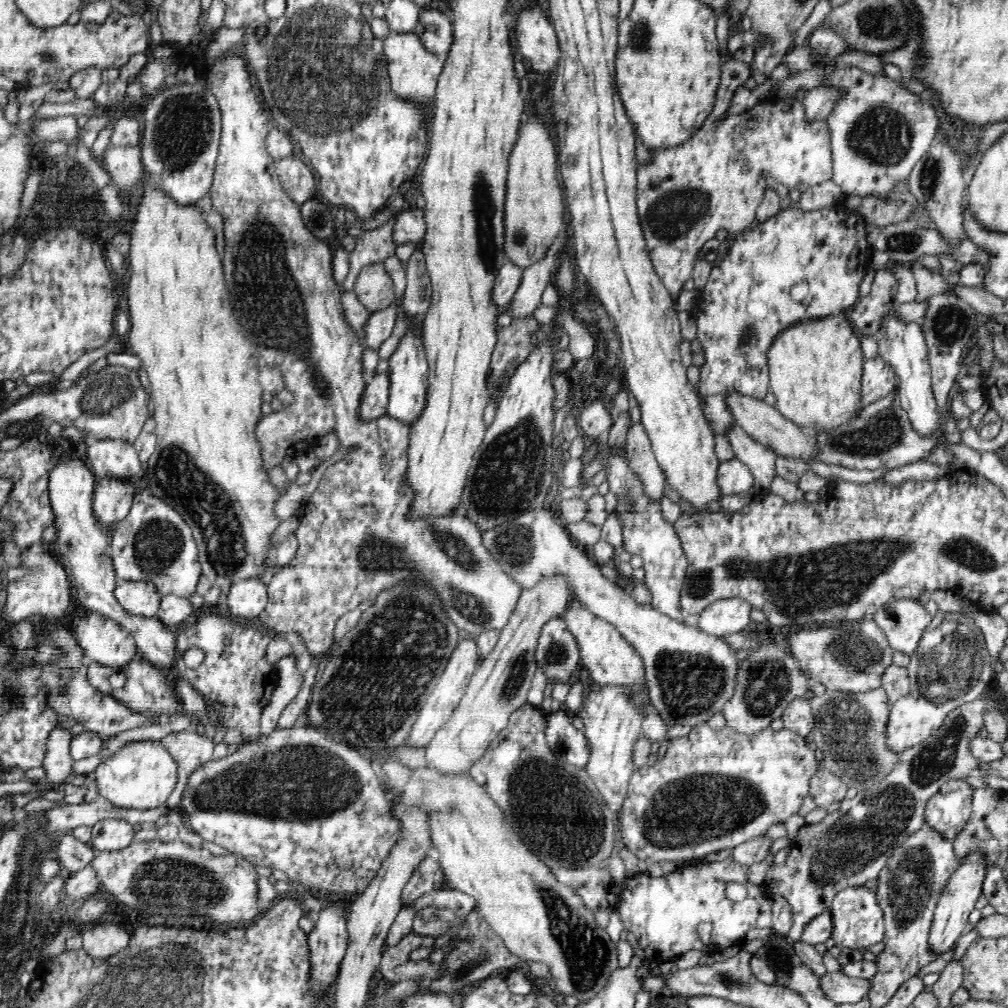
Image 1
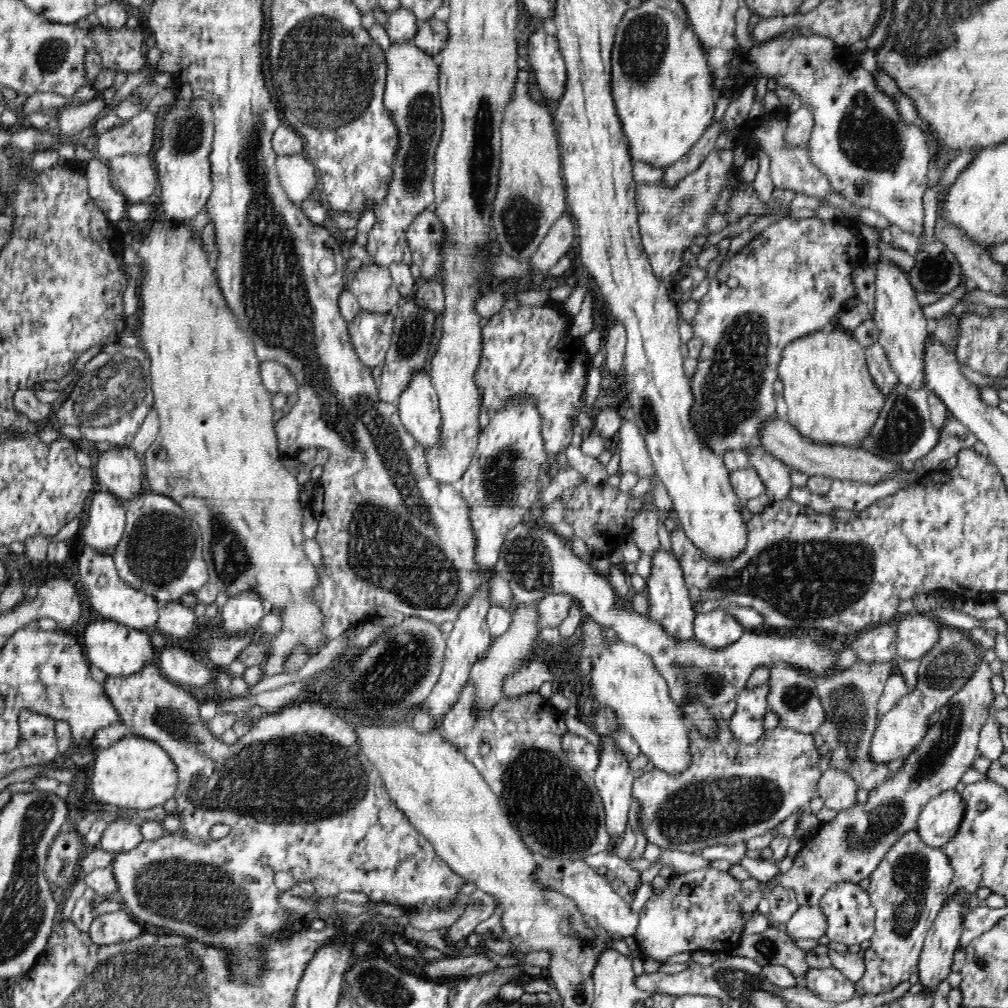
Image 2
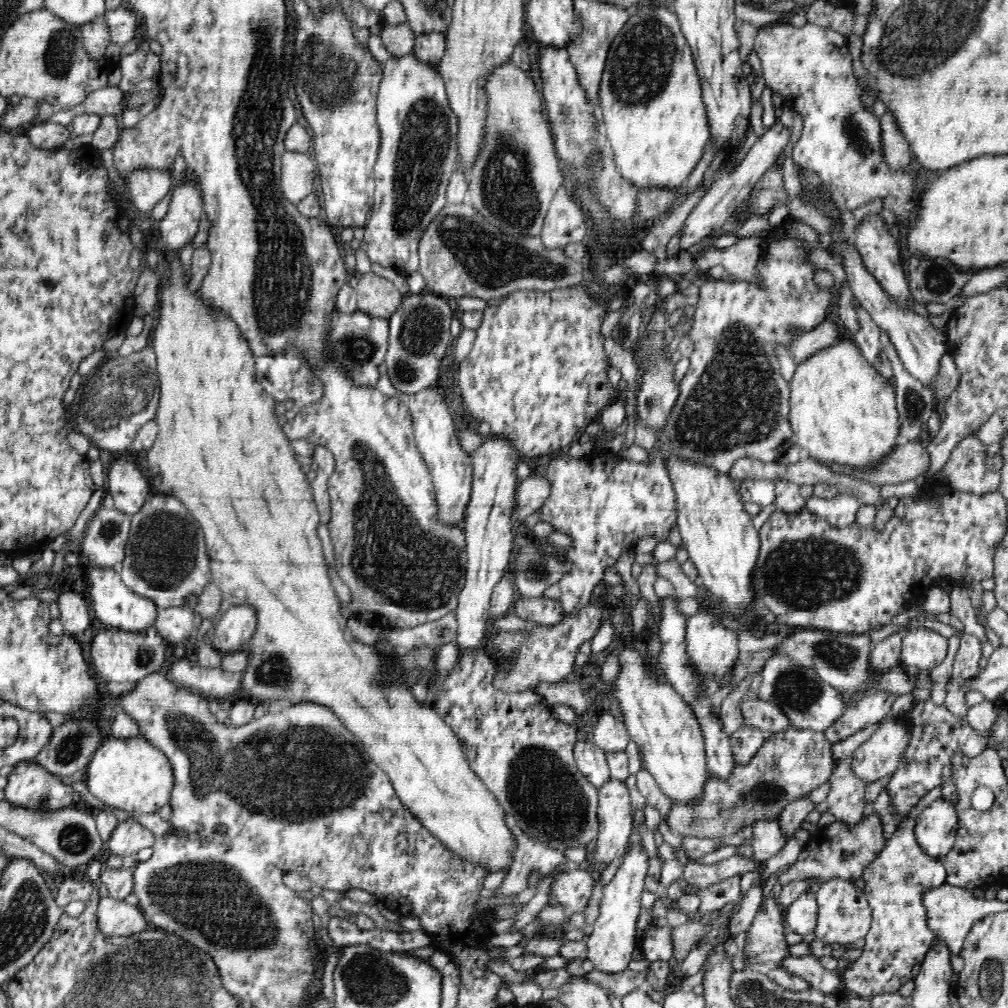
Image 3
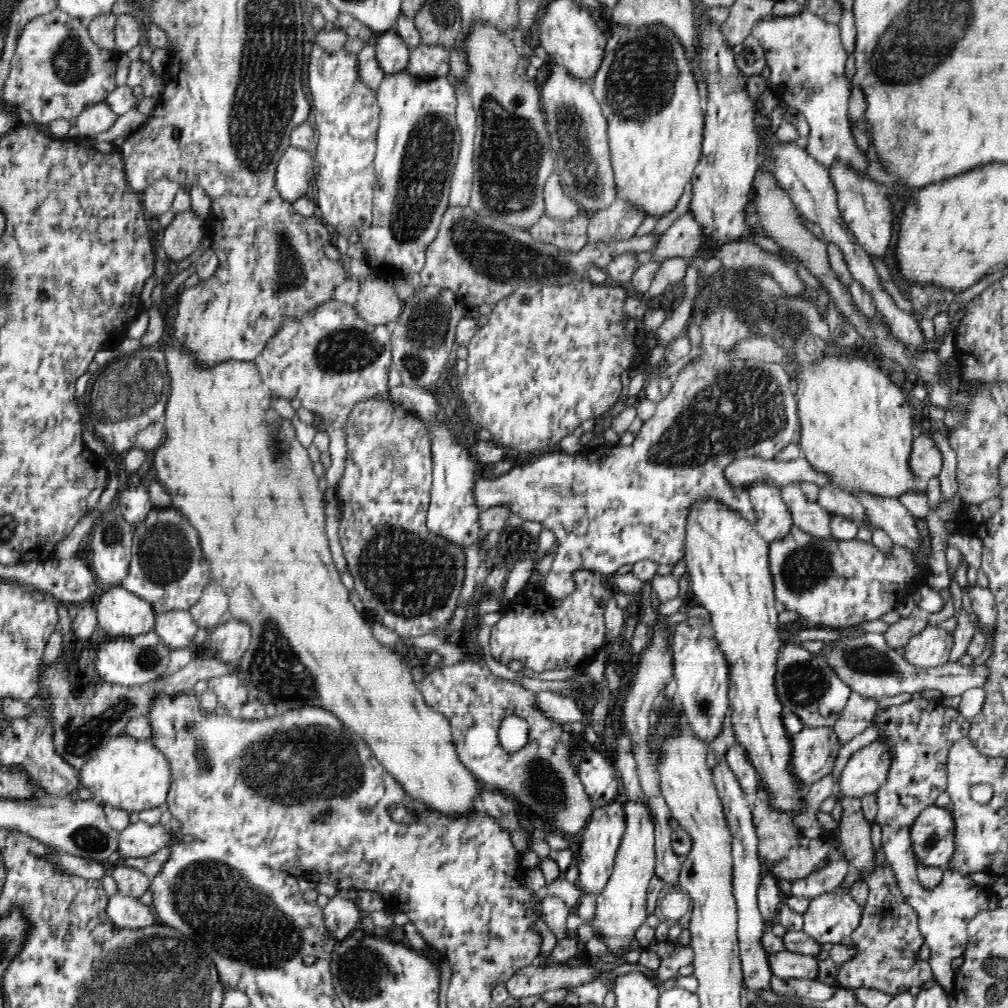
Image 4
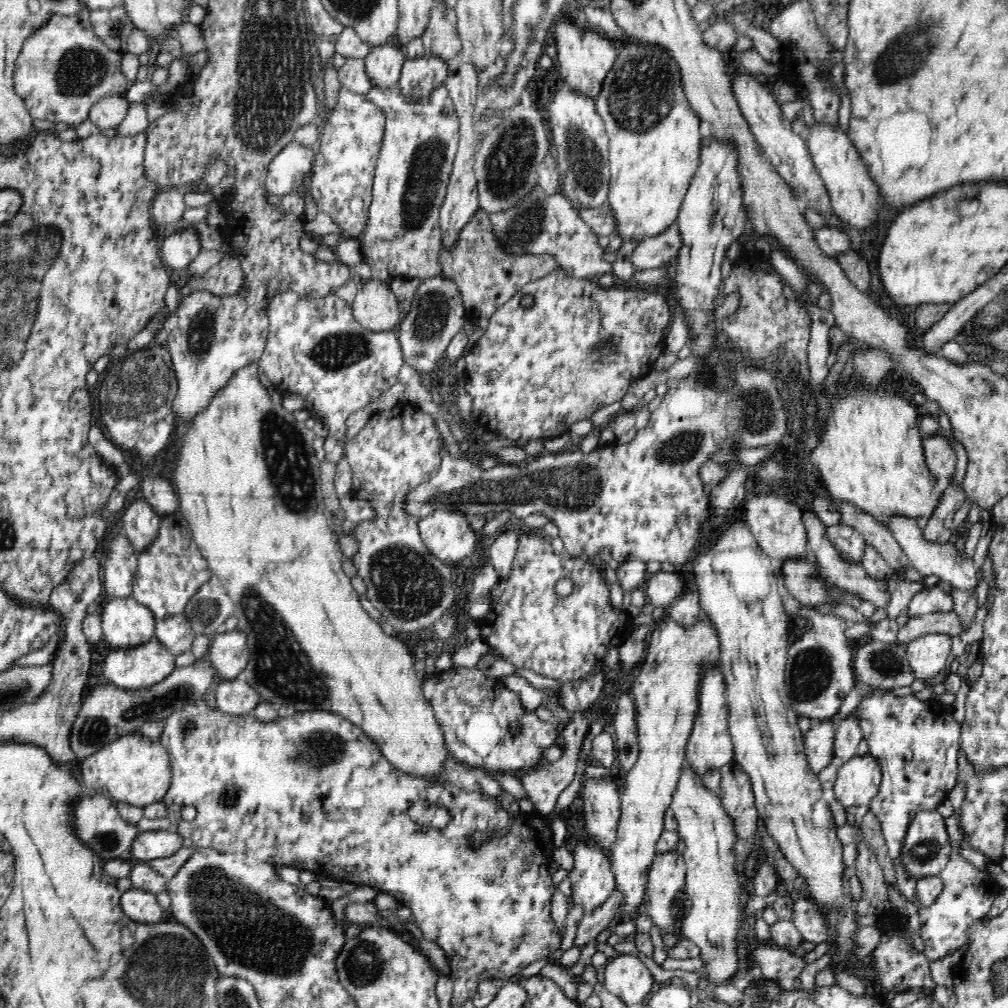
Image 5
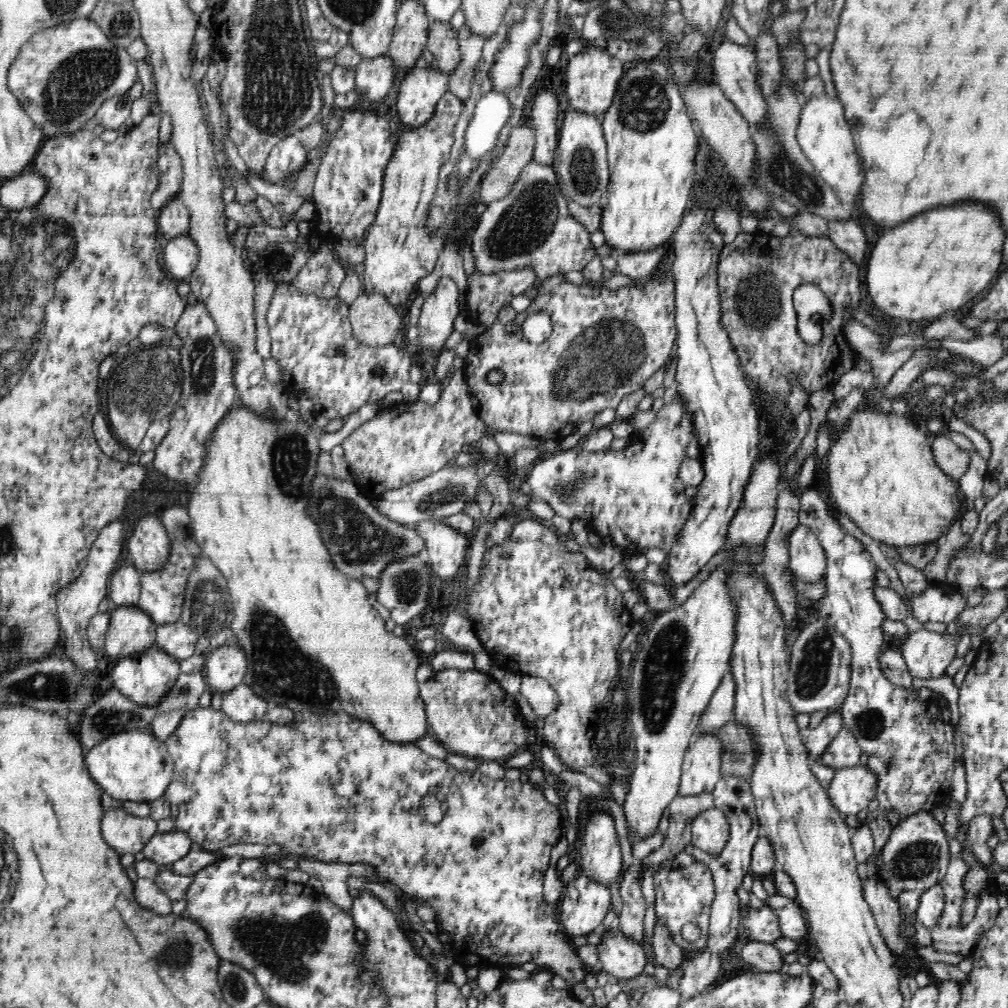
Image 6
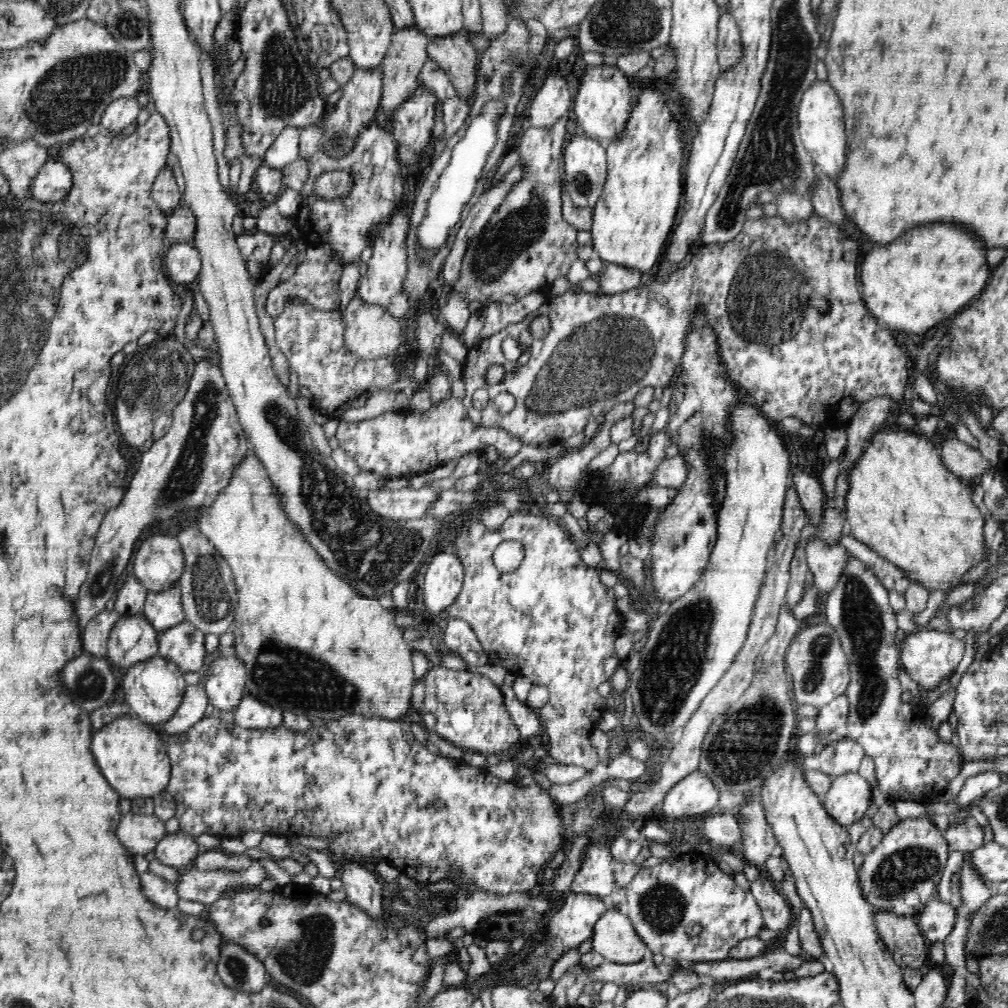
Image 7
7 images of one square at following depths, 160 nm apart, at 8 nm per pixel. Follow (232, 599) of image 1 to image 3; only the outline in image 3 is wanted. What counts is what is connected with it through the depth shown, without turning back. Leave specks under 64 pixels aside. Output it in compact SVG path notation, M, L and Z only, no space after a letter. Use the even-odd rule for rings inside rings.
M232 605L214 621L213 648L220 653L243 650L255 634L256 622L252 605Z

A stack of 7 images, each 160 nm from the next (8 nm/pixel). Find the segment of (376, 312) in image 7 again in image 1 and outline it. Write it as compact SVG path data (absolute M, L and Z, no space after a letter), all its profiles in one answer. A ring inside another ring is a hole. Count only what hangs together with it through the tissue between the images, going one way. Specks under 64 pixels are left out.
M383 263L363 266L353 287L359 301L372 313L385 309L395 300L394 283Z

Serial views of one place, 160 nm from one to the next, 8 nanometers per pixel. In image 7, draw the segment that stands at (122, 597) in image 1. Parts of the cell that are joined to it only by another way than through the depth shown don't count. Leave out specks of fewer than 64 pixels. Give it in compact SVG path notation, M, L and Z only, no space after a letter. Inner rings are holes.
M144 614L121 616L112 627L105 658L116 667L131 667L159 652L158 633Z

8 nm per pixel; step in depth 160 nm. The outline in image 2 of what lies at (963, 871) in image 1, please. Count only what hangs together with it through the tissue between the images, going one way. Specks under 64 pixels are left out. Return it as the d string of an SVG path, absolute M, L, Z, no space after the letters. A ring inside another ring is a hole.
M953 892L954 896L943 904L943 908L940 910L940 914L936 916L936 920L932 924L932 928L928 930L925 941L923 942L922 952L920 953L919 963L918 963L918 975L920 976L920 983L924 986L922 994L927 994L933 998L935 991L937 990L936 986L946 978L948 974L951 974L952 959L954 952L960 947L959 941L961 940L962 929L963 929L963 913L965 908L962 908L964 904L967 904L968 894L956 893Z

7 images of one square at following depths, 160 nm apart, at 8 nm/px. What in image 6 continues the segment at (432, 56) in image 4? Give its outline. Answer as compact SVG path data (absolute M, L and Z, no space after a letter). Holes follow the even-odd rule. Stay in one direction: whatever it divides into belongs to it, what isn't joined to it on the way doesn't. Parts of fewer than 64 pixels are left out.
M430 66L410 69L400 82L397 112L400 125L408 129L422 126L433 114L440 98L448 91L449 75Z

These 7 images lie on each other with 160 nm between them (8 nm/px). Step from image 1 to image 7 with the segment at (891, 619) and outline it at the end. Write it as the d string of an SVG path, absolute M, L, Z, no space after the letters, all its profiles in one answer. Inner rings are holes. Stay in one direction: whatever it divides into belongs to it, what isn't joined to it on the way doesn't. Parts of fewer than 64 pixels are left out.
M922 629L916 634L902 635L900 660L904 670L918 683L925 693L940 686L940 681L956 670L965 650L965 642L955 638L951 632Z

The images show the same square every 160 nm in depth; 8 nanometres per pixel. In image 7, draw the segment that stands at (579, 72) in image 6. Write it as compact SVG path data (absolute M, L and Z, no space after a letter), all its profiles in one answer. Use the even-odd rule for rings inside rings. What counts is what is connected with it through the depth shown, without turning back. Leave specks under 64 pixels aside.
M613 61L595 66L588 65L580 77L578 92L574 97L574 114L579 131L606 144L623 133L633 105L628 75Z

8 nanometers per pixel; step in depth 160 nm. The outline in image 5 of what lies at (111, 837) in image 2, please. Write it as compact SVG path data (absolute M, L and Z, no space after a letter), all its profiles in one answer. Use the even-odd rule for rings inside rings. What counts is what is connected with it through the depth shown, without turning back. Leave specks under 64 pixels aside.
M173 829L144 831L134 839L130 846L132 857L151 861L156 858L170 857L183 847L184 838Z

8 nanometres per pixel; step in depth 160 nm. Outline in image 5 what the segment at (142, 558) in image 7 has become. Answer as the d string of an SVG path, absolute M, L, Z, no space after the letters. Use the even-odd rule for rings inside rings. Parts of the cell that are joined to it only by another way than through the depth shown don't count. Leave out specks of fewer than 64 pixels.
M141 496L125 508L122 517L128 540L136 552L143 551L157 535L161 516Z

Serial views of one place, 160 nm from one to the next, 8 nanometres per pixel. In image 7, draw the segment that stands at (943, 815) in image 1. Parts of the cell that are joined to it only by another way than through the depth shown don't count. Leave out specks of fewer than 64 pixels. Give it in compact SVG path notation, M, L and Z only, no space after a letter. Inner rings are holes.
M928 816L907 818L895 824L884 835L880 844L865 856L864 864L858 869L861 890L866 901L877 912L888 910L904 917L917 917L922 912L928 900L937 892L942 879L951 849L948 842Z

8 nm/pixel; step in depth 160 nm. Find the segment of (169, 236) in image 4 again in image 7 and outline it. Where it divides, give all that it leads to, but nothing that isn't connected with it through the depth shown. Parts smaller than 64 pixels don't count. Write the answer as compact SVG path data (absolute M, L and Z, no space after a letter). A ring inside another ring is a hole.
M190 242L173 244L165 255L165 272L174 282L193 286L201 269L201 256Z

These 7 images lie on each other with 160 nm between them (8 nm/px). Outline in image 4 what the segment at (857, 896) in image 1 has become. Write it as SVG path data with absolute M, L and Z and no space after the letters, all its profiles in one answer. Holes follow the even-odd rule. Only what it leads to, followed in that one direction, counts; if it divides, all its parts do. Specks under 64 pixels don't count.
M837 887L832 891L816 896L810 902L808 911L803 915L803 931L821 945L826 944L826 942L831 942L834 945L840 943L842 938L848 938L854 930L858 929L862 916L863 906L853 902L850 890Z

